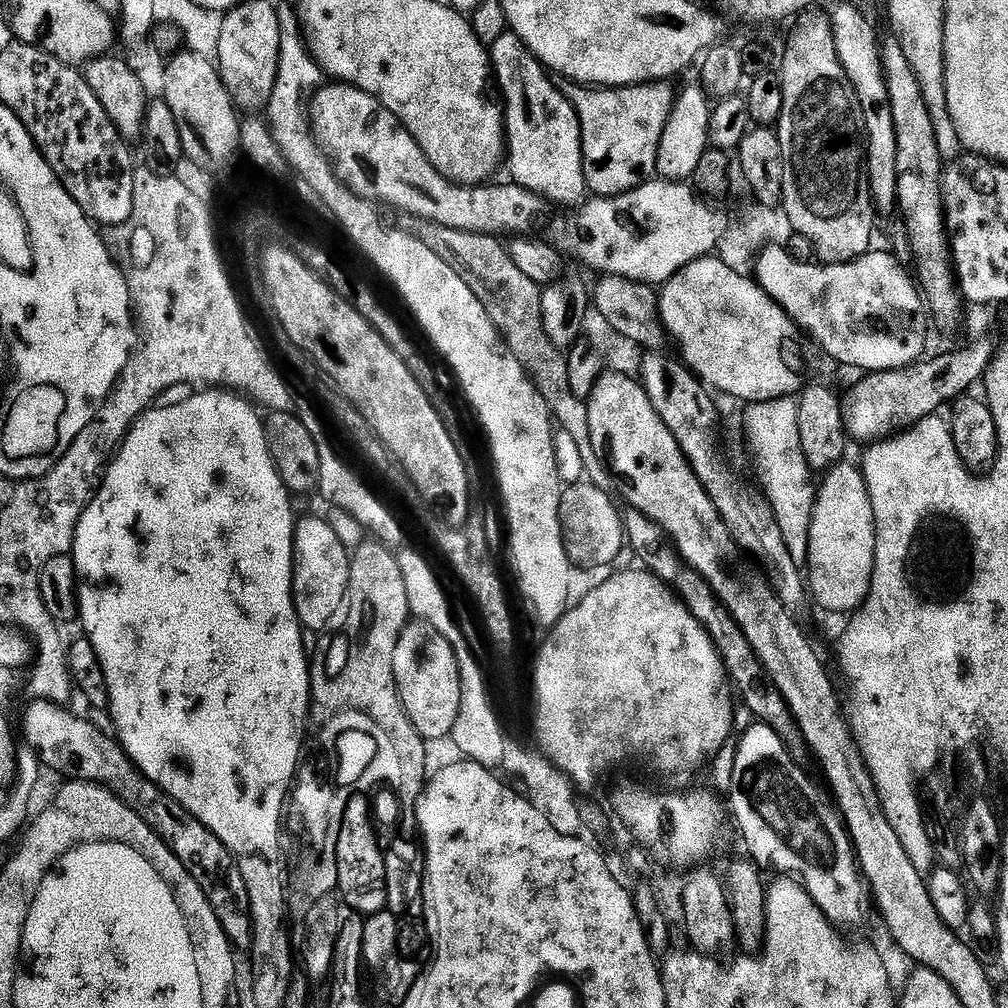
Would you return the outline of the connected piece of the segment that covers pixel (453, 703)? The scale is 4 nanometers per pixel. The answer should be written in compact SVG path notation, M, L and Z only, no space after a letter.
M439 638L432 640L408 640L401 639L394 654L394 678L397 680L397 688L394 691L398 697L398 703L403 708L414 730L420 738L425 740L440 740L451 737L452 727L458 718L460 709L460 671L458 670L454 652L450 642Z

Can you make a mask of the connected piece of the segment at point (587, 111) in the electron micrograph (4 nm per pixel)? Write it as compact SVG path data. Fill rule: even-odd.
M568 82L562 91L580 120L582 146L598 148L598 138L662 138L674 103L672 86L668 82L604 87Z

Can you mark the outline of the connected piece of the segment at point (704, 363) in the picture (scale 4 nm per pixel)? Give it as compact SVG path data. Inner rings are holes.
M684 272L682 279L684 284L669 282L663 285L658 296L660 319L667 335L680 343L685 362L693 368L689 369L709 389L725 392L743 402L766 402L795 397L805 387L804 375L808 372L805 337L795 321L772 301L770 294L766 294L751 275L742 272Z

